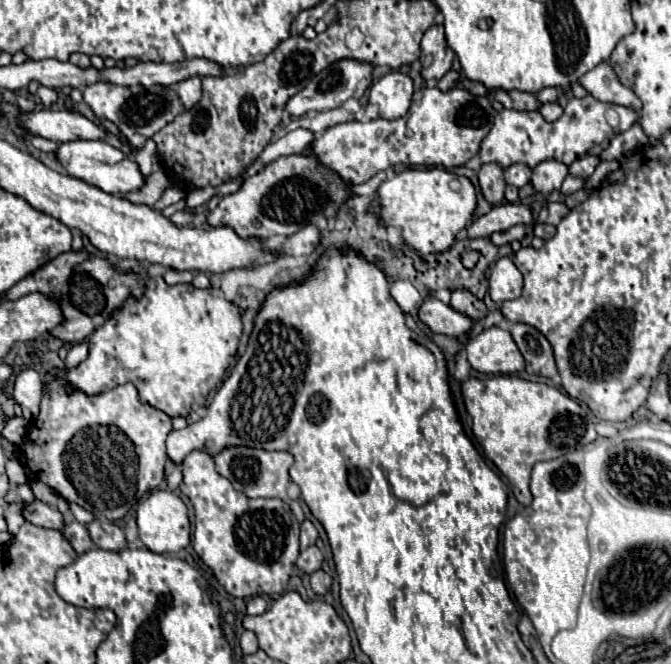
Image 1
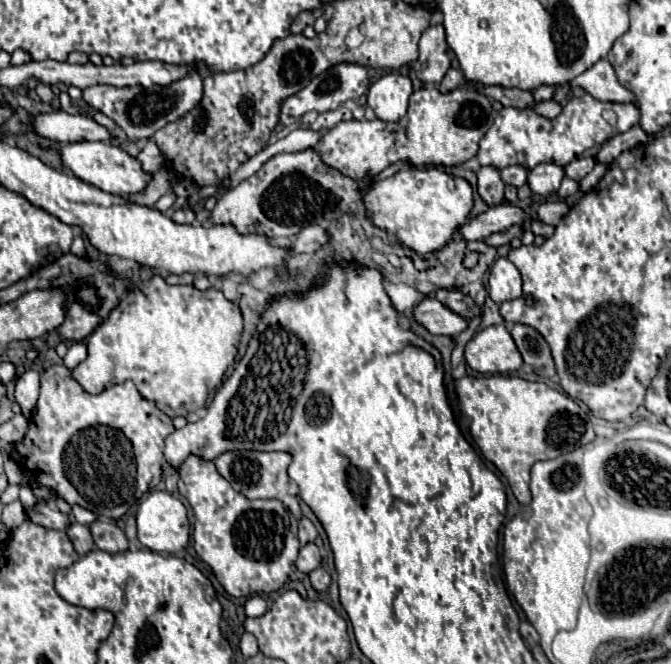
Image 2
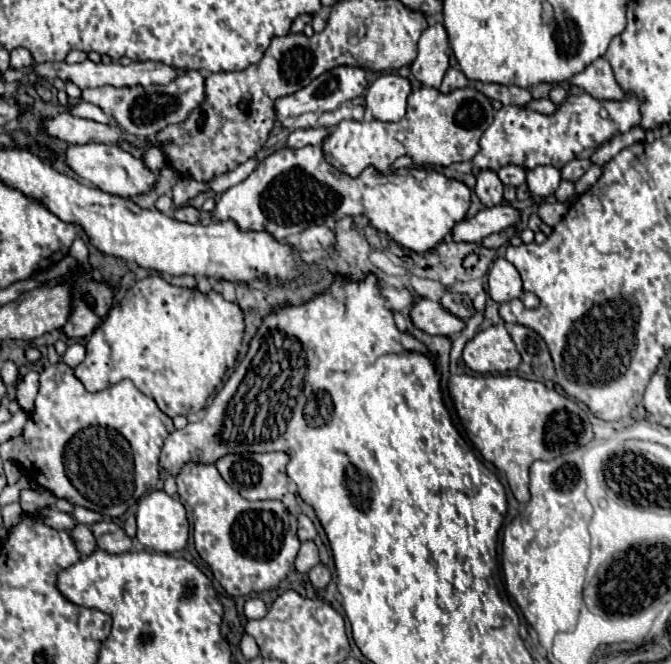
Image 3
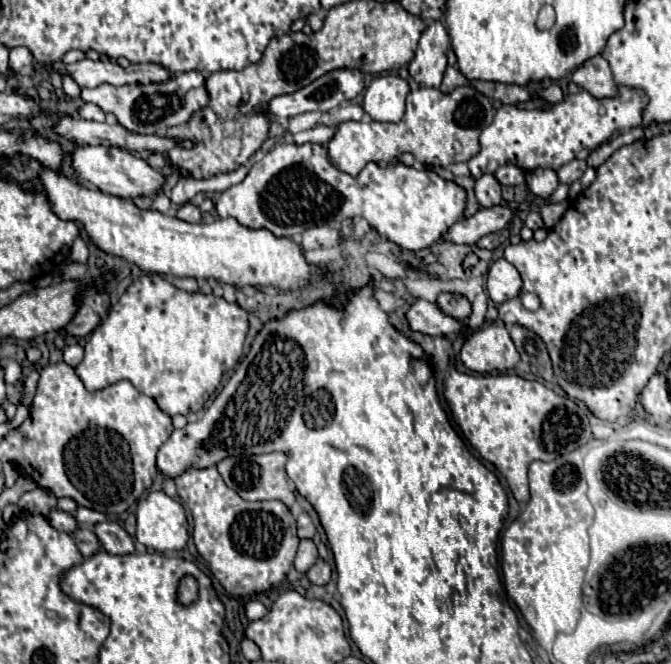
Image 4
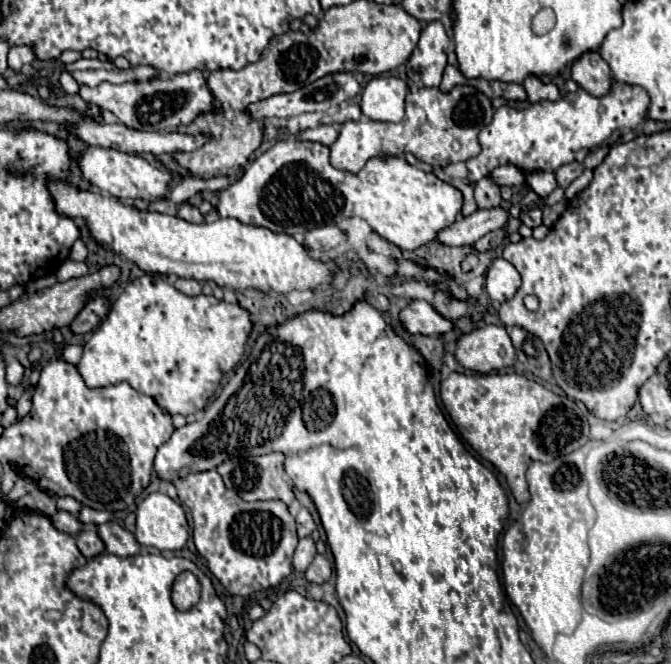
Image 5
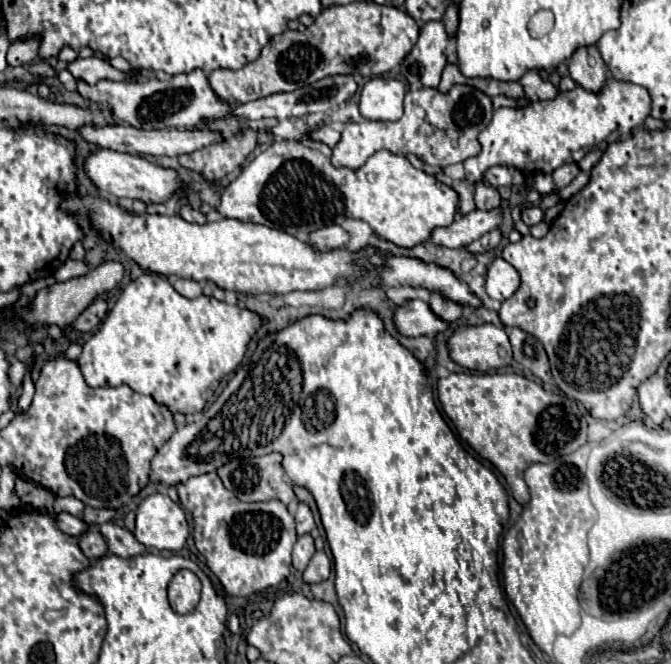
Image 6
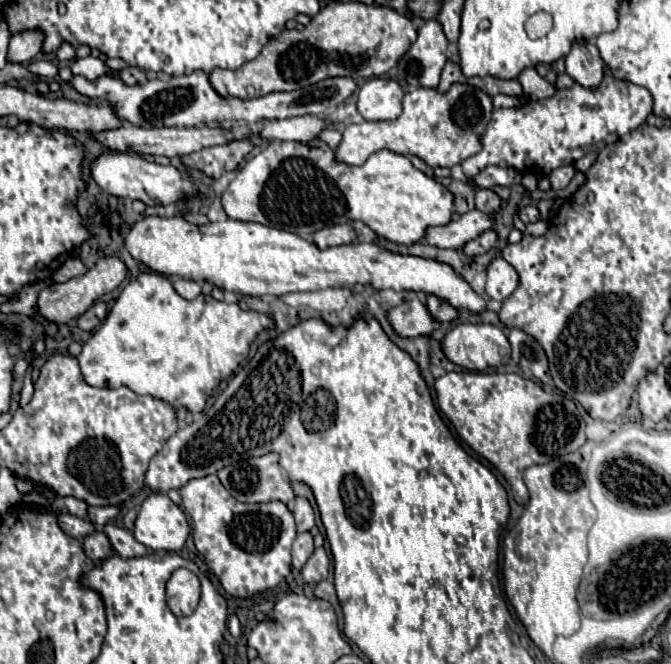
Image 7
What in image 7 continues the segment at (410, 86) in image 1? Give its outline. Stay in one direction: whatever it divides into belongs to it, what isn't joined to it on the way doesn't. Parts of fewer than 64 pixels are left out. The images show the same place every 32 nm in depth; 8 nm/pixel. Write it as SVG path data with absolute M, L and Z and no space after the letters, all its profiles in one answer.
M372 78L358 92L358 112L364 120L396 120L402 114L402 96L396 80Z

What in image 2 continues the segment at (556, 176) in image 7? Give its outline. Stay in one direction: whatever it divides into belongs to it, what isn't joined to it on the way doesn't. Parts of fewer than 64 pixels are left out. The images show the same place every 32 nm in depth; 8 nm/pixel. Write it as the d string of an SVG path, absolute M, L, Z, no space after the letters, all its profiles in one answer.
M576 158L572 160L572 164L566 166L566 176L574 178L574 180L582 180L588 172L592 172L592 168L596 166L596 160L594 158Z

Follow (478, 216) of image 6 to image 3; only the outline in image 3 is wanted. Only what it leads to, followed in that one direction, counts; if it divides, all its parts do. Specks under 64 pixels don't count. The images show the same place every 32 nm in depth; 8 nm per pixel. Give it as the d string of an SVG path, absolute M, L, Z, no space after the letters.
M498 204L478 212L474 218L456 224L452 238L456 242L480 242L482 238L494 232L502 232L516 222L520 222L520 210L510 204Z

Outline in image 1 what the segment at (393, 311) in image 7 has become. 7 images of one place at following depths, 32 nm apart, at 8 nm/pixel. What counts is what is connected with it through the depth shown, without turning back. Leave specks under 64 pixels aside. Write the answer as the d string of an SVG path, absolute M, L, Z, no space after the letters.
M428 298L420 306L420 320L438 334L446 336L464 336L472 330L472 318L462 312L456 312L450 304L440 302L438 298Z

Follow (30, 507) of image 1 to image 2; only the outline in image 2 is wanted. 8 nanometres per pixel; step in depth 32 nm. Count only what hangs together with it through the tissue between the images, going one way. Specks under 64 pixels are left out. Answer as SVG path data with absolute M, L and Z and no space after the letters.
M38 502L30 510L26 510L26 518L32 520L34 524L44 526L44 528L54 528L54 530L68 528L68 518L60 510L52 508L50 504L44 504L44 502Z

